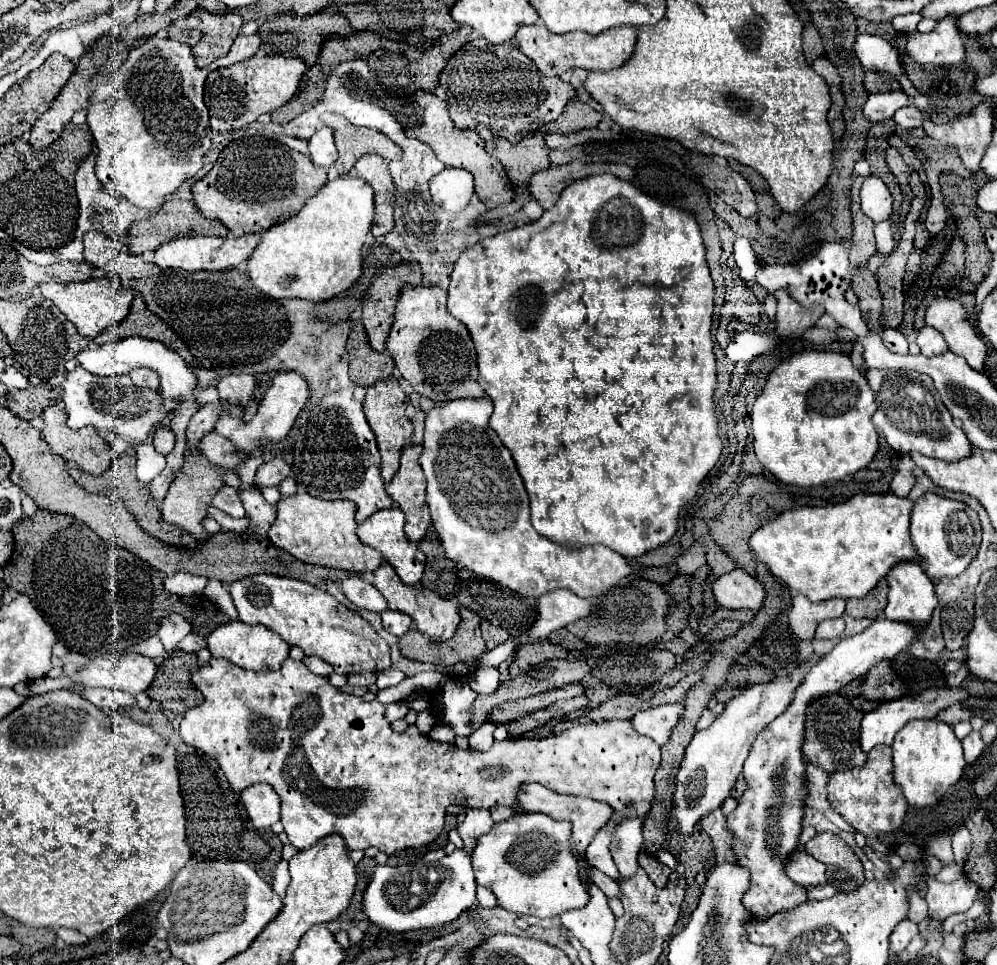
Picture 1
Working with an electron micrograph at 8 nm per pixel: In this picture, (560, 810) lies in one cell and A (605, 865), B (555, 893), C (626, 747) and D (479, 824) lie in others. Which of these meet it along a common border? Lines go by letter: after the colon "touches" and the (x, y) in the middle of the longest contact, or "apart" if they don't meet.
A: touches (593, 838)
B: touches (558, 820)
C: touches (561, 793)
D: apart

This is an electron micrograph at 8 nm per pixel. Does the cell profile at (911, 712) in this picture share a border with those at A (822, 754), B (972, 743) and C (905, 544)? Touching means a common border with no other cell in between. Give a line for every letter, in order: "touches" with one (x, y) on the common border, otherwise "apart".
A: touches (859, 736)
B: apart
C: apart

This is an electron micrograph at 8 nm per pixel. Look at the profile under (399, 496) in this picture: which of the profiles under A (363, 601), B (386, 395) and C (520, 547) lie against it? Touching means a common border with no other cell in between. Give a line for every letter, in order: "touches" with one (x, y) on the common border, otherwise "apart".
A: apart
B: touches (398, 462)
C: touches (426, 485)

